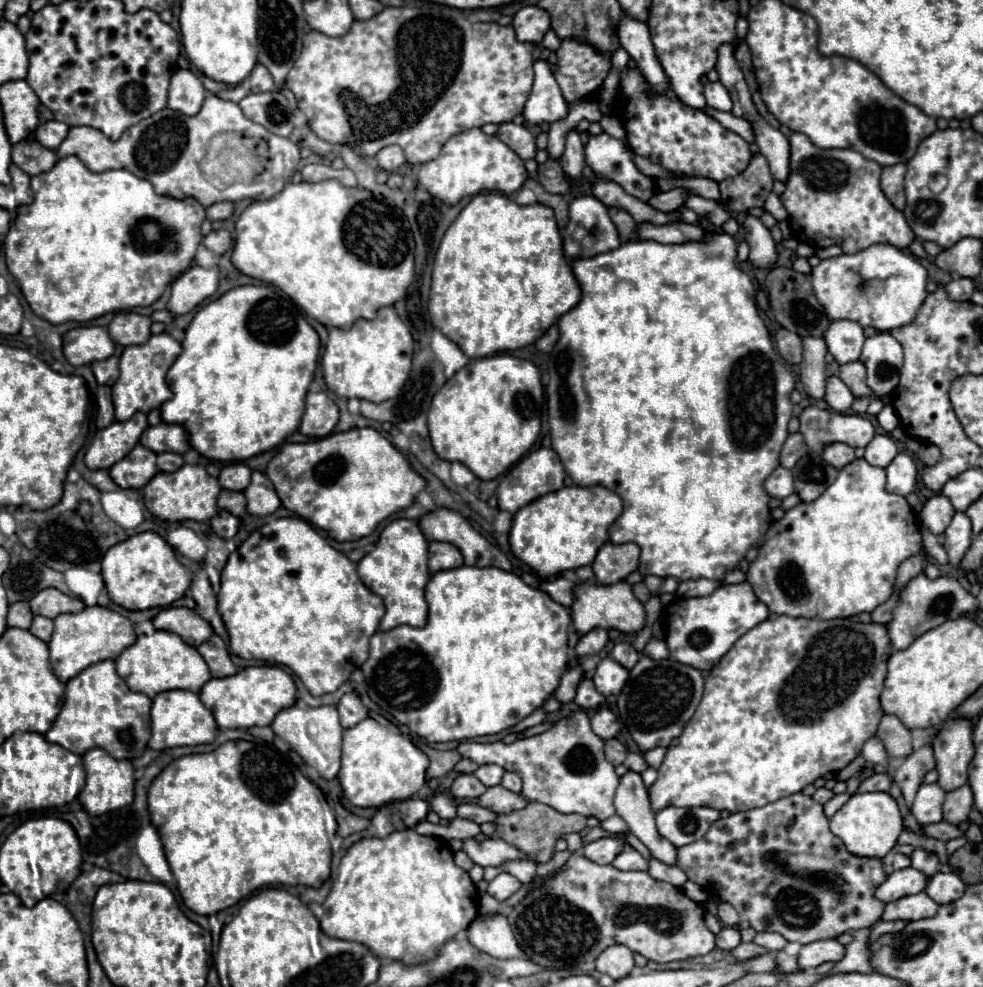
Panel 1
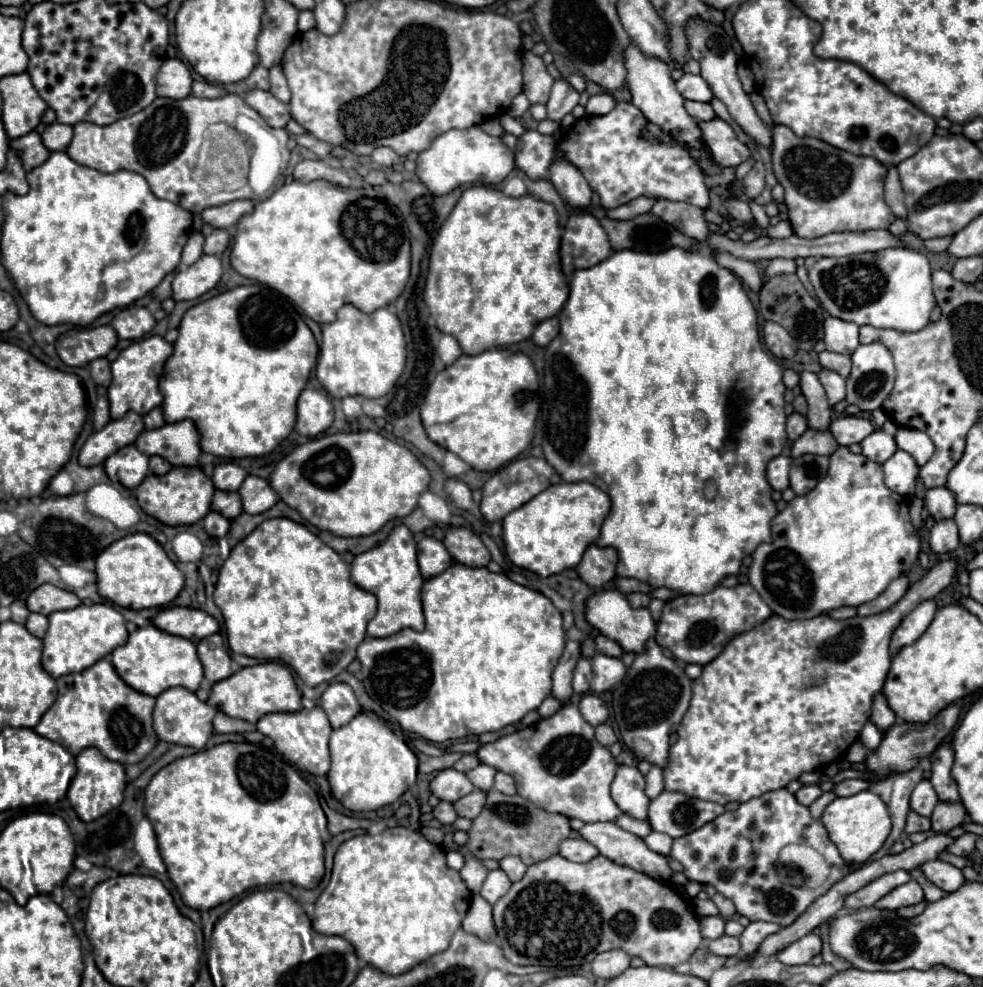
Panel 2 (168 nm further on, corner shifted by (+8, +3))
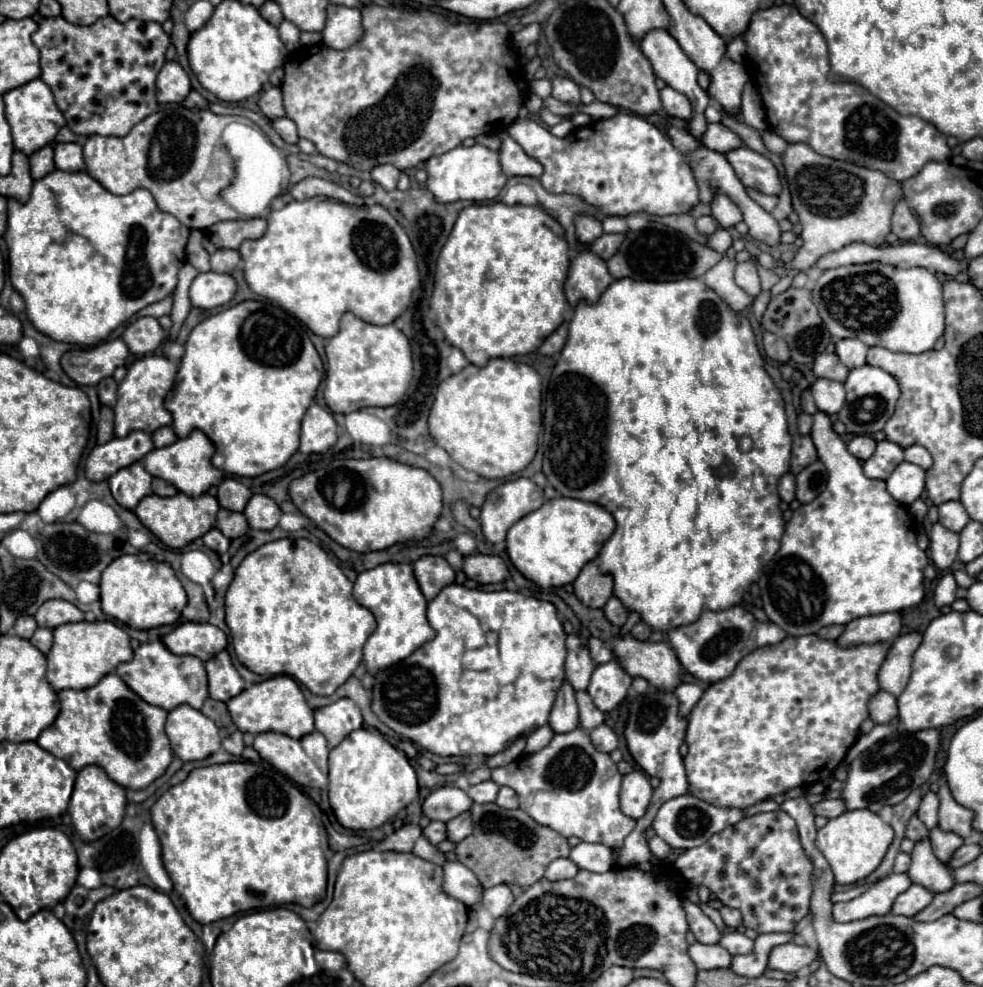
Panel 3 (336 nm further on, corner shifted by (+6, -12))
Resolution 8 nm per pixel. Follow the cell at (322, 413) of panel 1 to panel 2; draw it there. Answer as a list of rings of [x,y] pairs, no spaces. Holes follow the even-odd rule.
[[[305,388],[297,402],[297,424],[295,430],[301,436],[319,436],[333,424],[331,400],[313,388]]]

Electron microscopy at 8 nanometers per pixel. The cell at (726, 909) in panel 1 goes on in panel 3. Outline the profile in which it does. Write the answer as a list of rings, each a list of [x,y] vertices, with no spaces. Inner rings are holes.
[[[721,907],[719,913],[721,913],[721,917],[723,917],[723,921],[725,921],[725,925],[727,925],[729,929],[737,929],[737,927],[741,925],[741,913],[739,913],[737,909]]]

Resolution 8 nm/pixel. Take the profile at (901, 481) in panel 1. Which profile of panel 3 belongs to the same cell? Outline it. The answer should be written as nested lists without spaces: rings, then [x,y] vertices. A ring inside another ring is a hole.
[[[901,463],[885,481],[887,491],[897,499],[901,505],[911,505],[917,501],[925,487],[925,471],[913,463]]]

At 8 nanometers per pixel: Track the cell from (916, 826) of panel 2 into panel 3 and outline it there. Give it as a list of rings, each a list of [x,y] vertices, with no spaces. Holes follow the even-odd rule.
[[[913,815],[913,819],[911,819],[909,825],[907,825],[907,833],[905,833],[905,837],[911,839],[913,843],[919,843],[919,841],[923,841],[923,839],[929,837],[929,829],[917,819],[917,815]]]

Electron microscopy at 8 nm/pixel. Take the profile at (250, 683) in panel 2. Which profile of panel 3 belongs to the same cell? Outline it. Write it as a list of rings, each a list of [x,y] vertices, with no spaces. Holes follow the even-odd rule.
[[[277,675],[277,677],[265,679],[261,683],[249,685],[239,695],[235,695],[233,699],[227,701],[227,709],[229,709],[233,723],[237,725],[237,729],[241,733],[259,735],[265,731],[277,731],[277,733],[289,735],[293,739],[299,739],[301,735],[307,735],[309,731],[315,729],[313,727],[313,709],[307,705],[295,679],[291,679],[287,675]]]

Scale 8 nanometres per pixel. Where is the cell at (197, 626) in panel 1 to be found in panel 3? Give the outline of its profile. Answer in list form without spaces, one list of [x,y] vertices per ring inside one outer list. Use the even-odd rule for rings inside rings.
[[[181,623],[169,635],[163,637],[163,643],[175,655],[195,655],[201,661],[219,653],[227,645],[225,633],[209,623]]]

